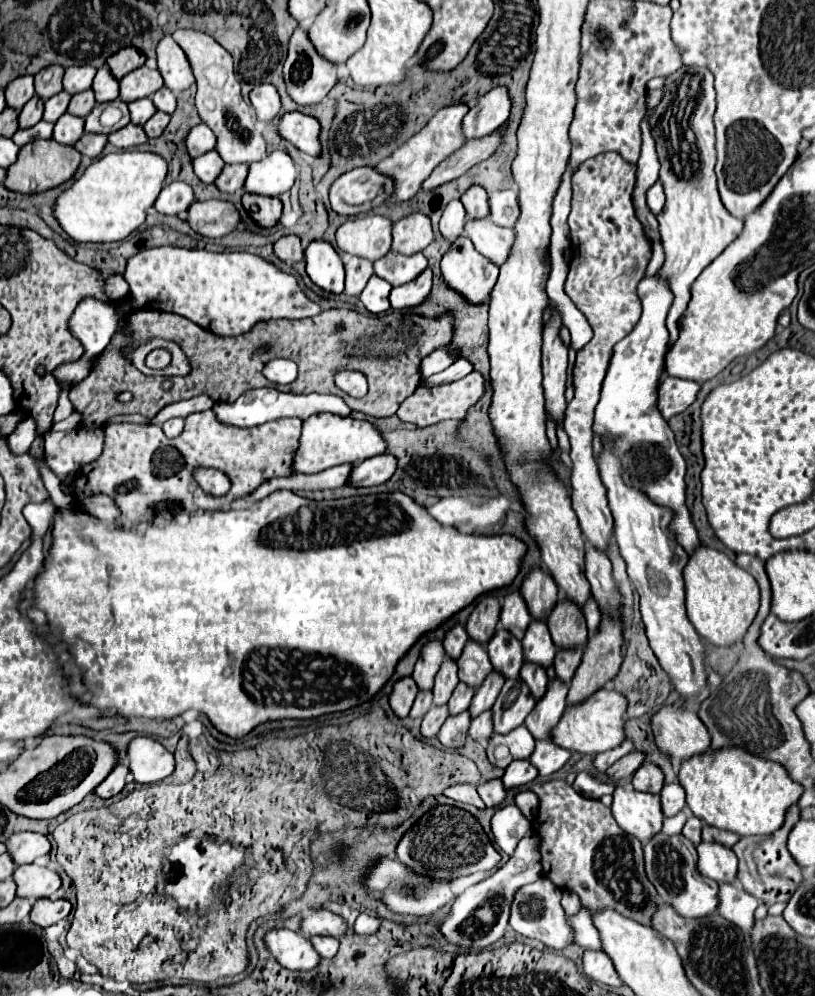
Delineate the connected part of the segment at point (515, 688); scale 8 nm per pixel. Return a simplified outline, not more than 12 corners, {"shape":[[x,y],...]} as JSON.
{"shape":[[508,678],[500,690],[494,732],[524,724],[536,700],[528,684]]}

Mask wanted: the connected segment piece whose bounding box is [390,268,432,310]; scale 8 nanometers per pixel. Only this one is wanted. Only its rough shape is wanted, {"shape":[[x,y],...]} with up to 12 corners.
{"shape":[[432,270],[392,288],[394,310],[424,304],[432,288]]}

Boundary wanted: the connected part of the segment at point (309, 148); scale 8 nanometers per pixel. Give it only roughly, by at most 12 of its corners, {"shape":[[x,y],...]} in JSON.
{"shape":[[282,114],[278,134],[310,156],[320,154],[320,124]]}

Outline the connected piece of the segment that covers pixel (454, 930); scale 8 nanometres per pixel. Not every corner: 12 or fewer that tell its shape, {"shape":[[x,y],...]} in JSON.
{"shape":[[532,830],[490,878],[454,900],[438,932],[462,948],[504,936],[516,888],[542,876]]}

